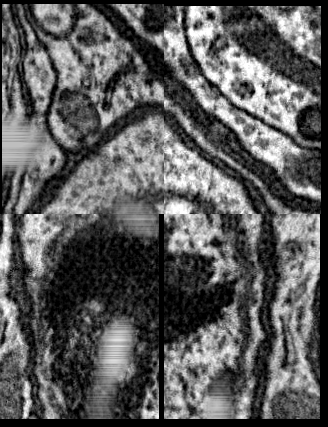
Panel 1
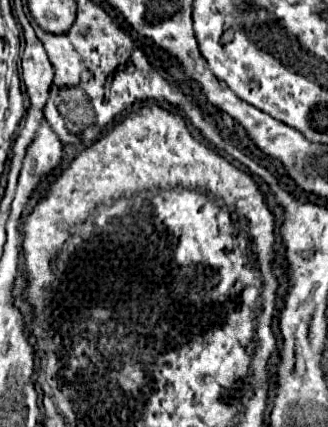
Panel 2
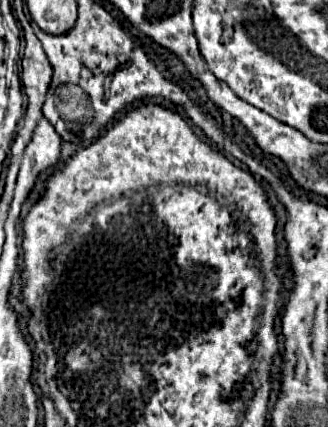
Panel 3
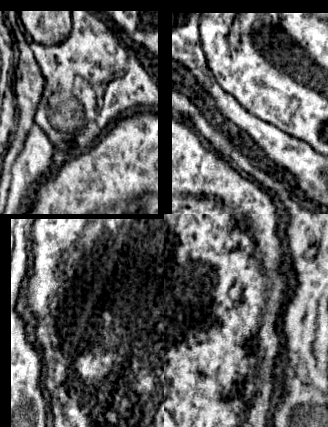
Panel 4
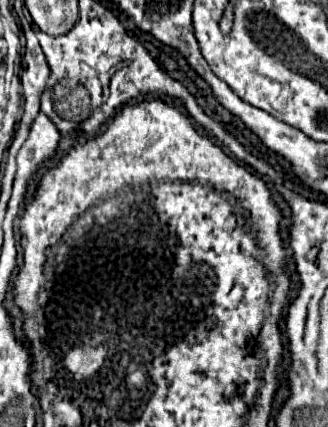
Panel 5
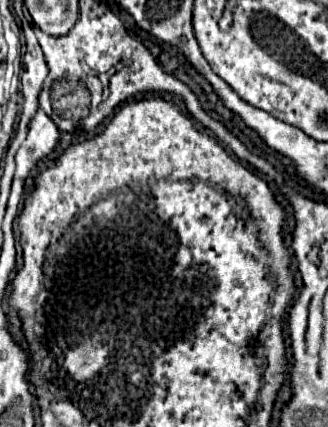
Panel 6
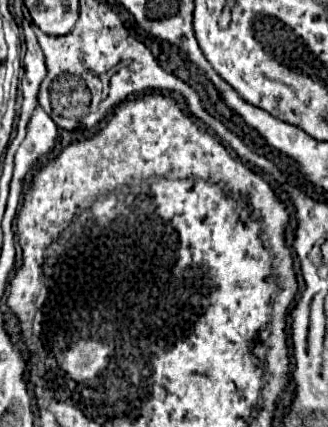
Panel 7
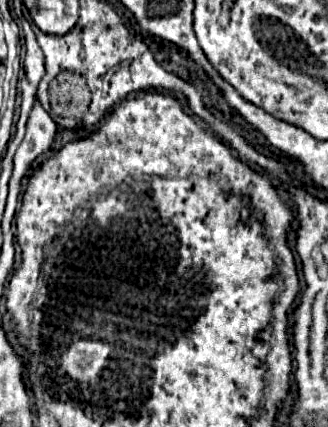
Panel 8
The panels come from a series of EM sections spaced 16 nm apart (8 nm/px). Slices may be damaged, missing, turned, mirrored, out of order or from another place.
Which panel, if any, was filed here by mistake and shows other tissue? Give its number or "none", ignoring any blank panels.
none

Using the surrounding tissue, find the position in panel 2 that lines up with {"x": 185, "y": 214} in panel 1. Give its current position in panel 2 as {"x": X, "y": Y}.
{"x": 193, "y": 222}

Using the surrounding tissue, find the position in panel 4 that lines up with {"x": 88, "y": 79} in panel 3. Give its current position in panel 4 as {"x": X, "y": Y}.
{"x": 81, "y": 90}

